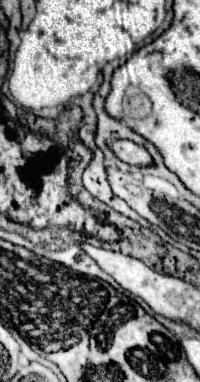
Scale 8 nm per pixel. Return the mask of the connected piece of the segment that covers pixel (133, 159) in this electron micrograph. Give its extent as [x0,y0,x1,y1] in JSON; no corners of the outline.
[109,139,151,167]

